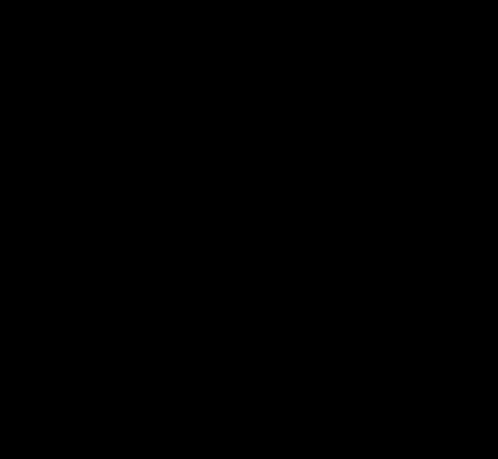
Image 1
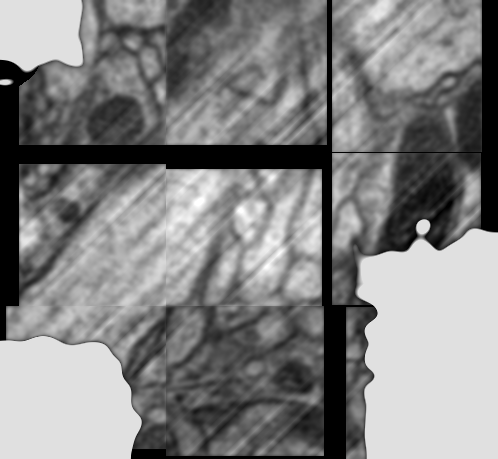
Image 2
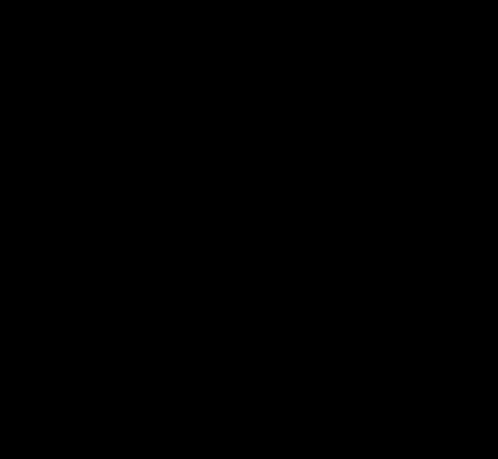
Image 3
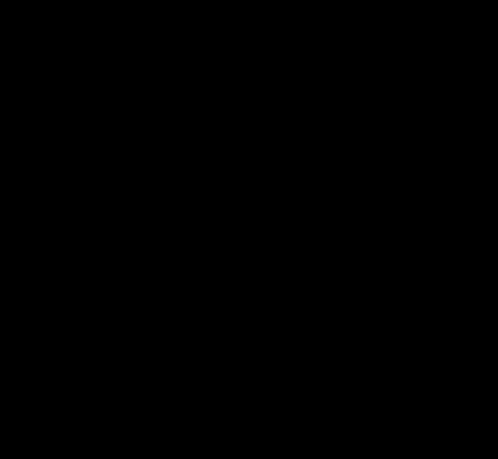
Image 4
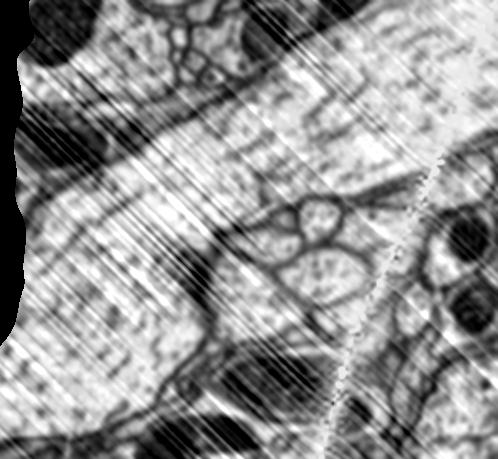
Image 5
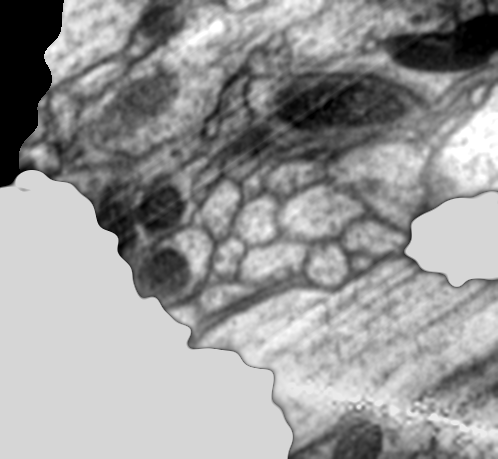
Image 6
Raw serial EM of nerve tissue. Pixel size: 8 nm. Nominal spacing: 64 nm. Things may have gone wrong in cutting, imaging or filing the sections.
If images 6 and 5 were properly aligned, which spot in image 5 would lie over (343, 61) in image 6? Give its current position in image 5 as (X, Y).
(309, 426)

